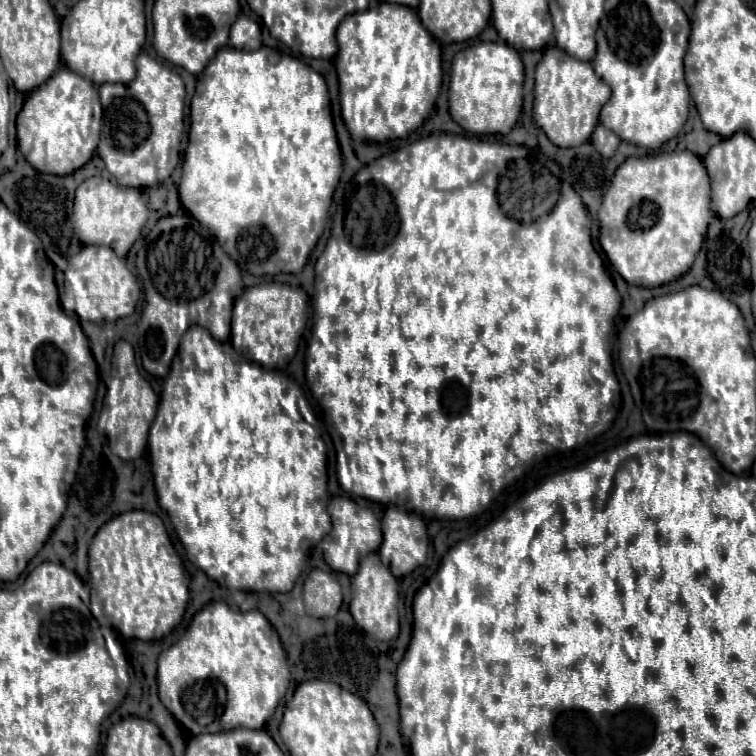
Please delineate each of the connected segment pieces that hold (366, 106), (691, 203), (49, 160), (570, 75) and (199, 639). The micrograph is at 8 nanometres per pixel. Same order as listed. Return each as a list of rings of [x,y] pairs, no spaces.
[[[380,3],[374,9],[348,15],[340,23],[336,31],[336,39],[340,47],[334,68],[338,79],[338,103],[334,103],[330,97],[331,111],[332,106],[340,106],[341,116],[352,139],[390,141],[390,139],[402,139],[408,133],[416,131],[430,115],[442,85],[440,43],[432,39],[432,35],[424,29],[418,13],[404,5]]]
[[[692,151],[628,157],[604,193],[598,219],[600,245],[626,283],[660,287],[684,275],[702,247],[710,221],[710,179],[700,157]]]
[[[62,67],[48,79],[48,83],[40,85],[36,91],[30,93],[22,111],[18,113],[18,119],[16,119],[18,149],[22,151],[26,161],[32,167],[36,167],[40,173],[68,175],[90,161],[90,157],[96,151],[96,145],[99,143],[102,121],[103,109],[96,87],[82,75]]]
[[[548,47],[536,67],[534,119],[558,147],[578,147],[586,143],[598,123],[602,105],[610,99],[610,87],[594,73],[592,65],[574,59],[558,47]]]
[[[216,601],[200,609],[184,637],[158,657],[158,695],[164,707],[190,733],[220,733],[236,727],[262,729],[274,715],[276,705],[288,689],[288,663],[276,629],[260,611],[232,611],[224,601]]]

